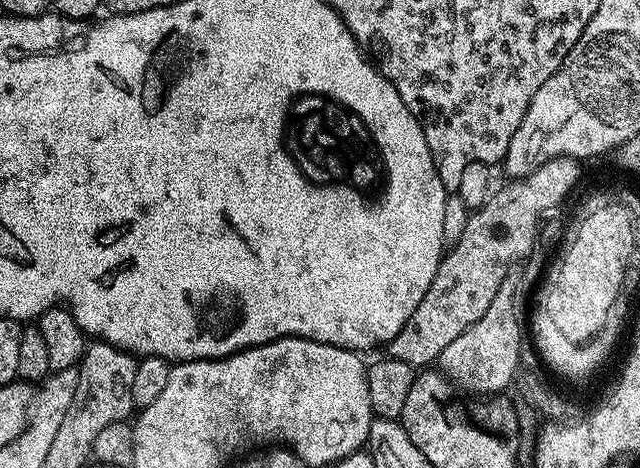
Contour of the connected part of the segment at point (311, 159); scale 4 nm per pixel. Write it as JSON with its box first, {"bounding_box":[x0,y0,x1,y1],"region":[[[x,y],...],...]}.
{"bounding_box":[282,90,386,194],"region":[[[298,90],[298,94],[290,94],[290,102],[286,102],[286,110],[282,110],[282,158],[290,158],[290,166],[298,170],[298,178],[308,180],[314,190],[347,190],[355,194],[359,187],[346,180],[339,180],[334,171],[334,162],[375,162],[381,164],[386,158],[386,150],[382,150],[382,142],[378,142],[378,134],[370,130],[370,122],[350,106],[350,102],[342,102],[338,94],[326,94],[326,90]]]}

